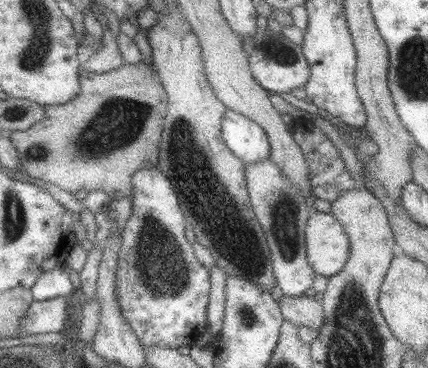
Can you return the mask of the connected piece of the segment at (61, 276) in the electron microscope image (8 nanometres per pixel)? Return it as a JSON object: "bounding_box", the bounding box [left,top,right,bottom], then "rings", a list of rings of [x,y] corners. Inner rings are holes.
{"bounding_box":[31,265,73,300],"rings":[[[65,265],[54,270],[42,273],[31,287],[35,300],[48,300],[57,296],[69,296],[73,285],[65,270]]]}

